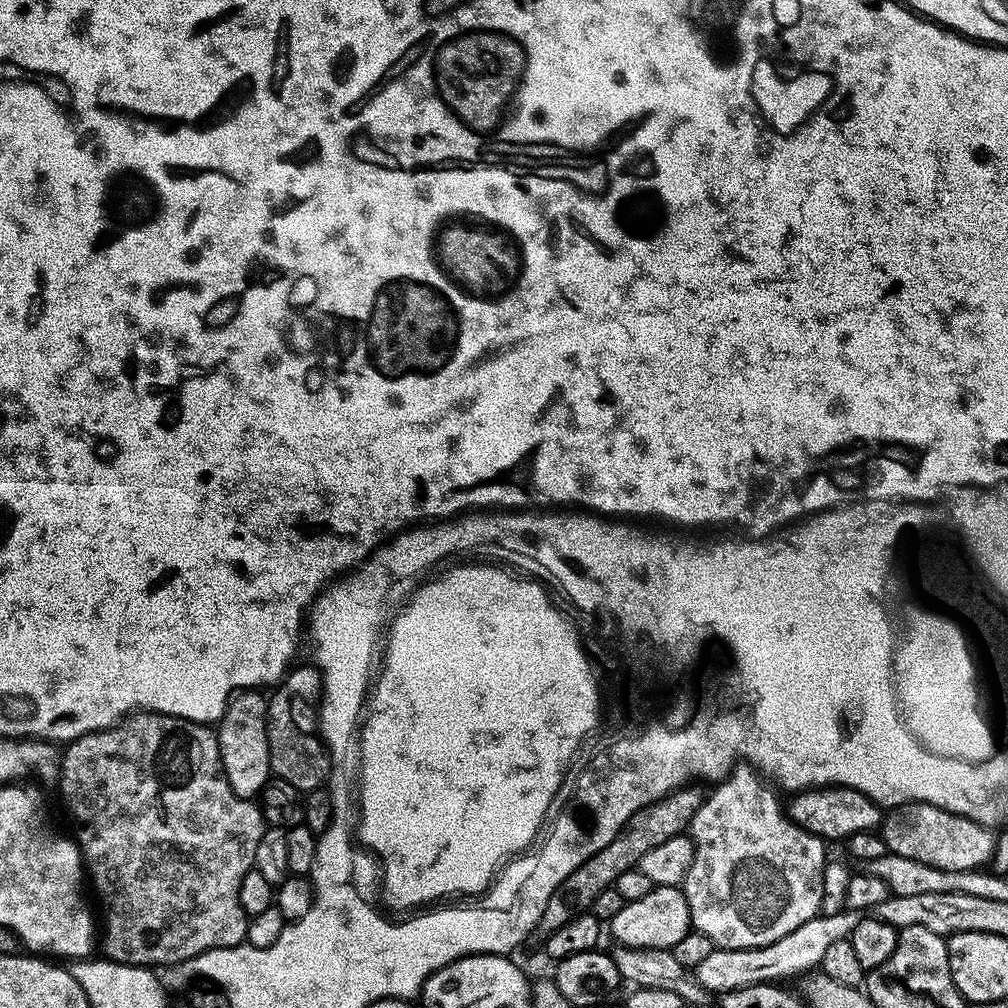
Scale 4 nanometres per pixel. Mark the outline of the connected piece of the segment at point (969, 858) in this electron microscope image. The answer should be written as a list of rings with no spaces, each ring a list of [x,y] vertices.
[[[902,804],[893,808],[883,817],[878,829],[890,852],[902,858],[914,858],[926,866],[946,870],[983,869],[991,861],[996,845],[993,829],[983,828],[970,818],[950,814],[938,806],[929,804]]]

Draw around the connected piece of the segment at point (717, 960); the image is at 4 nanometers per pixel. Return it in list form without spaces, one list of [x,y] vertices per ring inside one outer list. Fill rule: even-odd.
[[[844,909],[834,915],[824,913],[808,919],[777,942],[768,943],[764,947],[756,948],[714,948],[707,958],[696,964],[692,973],[699,984],[709,993],[719,994],[738,986],[763,984],[783,981],[782,978],[792,976],[798,972],[815,969],[826,954],[831,943],[851,937],[854,927],[863,919],[863,913],[858,910]]]

